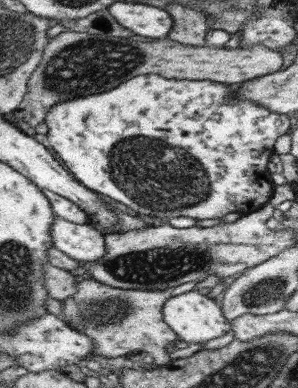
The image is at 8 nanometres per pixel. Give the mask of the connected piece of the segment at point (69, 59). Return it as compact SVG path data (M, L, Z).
M67 30L50 38L44 46L42 59L28 78L26 93L17 105L18 113L22 111L24 121L34 127L55 103L112 89L137 75L153 73L168 79L239 84L256 76L274 73L280 65L280 52L260 44L245 48L189 46L166 37L135 42Z

